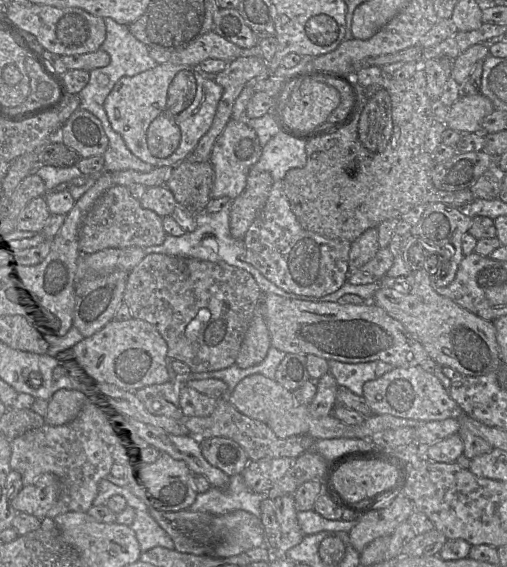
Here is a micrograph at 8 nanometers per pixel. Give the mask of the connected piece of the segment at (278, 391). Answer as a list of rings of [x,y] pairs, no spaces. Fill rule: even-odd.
[[[253,374],[242,379],[236,387],[227,394],[228,402],[242,414],[267,424],[278,438],[285,439],[296,435],[309,435],[319,439],[354,438],[370,440],[378,434],[400,427],[416,428],[425,421],[406,419],[389,414],[371,415],[366,417],[361,424],[348,425],[337,419],[333,414],[325,417],[315,417],[309,407],[301,404],[292,392],[285,389],[275,380],[261,374]]]

